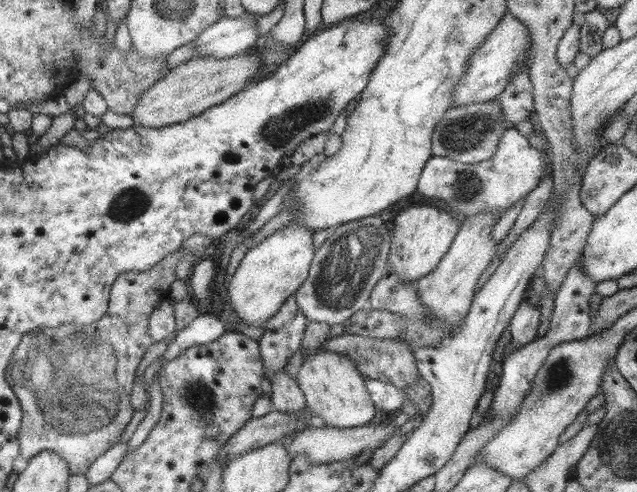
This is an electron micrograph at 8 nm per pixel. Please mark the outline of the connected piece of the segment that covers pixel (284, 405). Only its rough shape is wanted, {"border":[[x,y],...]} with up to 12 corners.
{"border":[[286,370],[274,374],[272,408],[295,415],[305,396]]}

